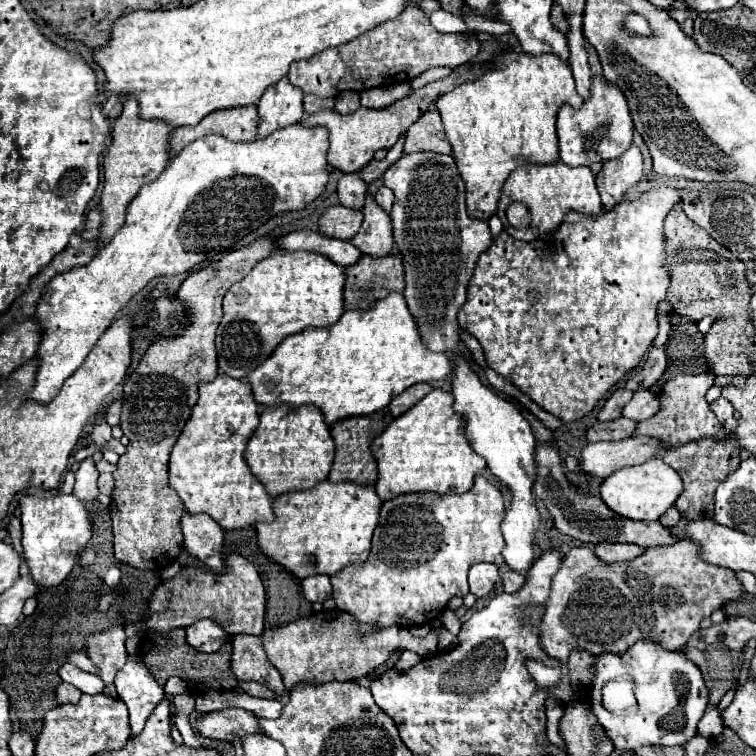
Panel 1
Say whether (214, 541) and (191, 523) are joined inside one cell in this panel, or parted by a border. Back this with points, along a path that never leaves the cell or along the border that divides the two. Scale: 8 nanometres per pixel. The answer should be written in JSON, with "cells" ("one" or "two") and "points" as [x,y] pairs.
{"cells":"one","points":[[212,532]]}

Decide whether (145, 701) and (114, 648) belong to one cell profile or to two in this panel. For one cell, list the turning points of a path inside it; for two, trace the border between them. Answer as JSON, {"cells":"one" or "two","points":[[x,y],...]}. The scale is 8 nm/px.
{"cells":"two","points":[[114,683],[116,674],[126,665],[129,656]]}

